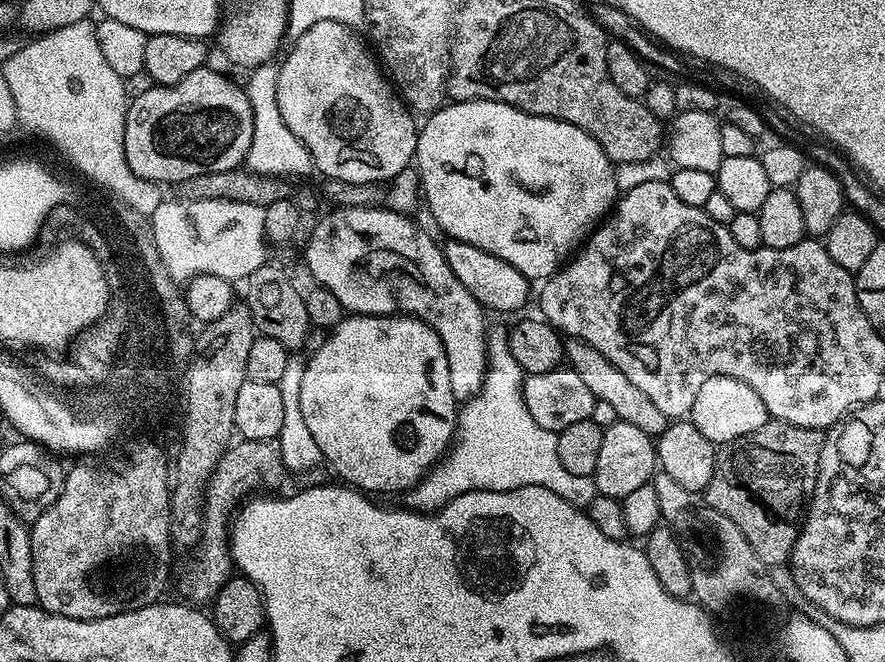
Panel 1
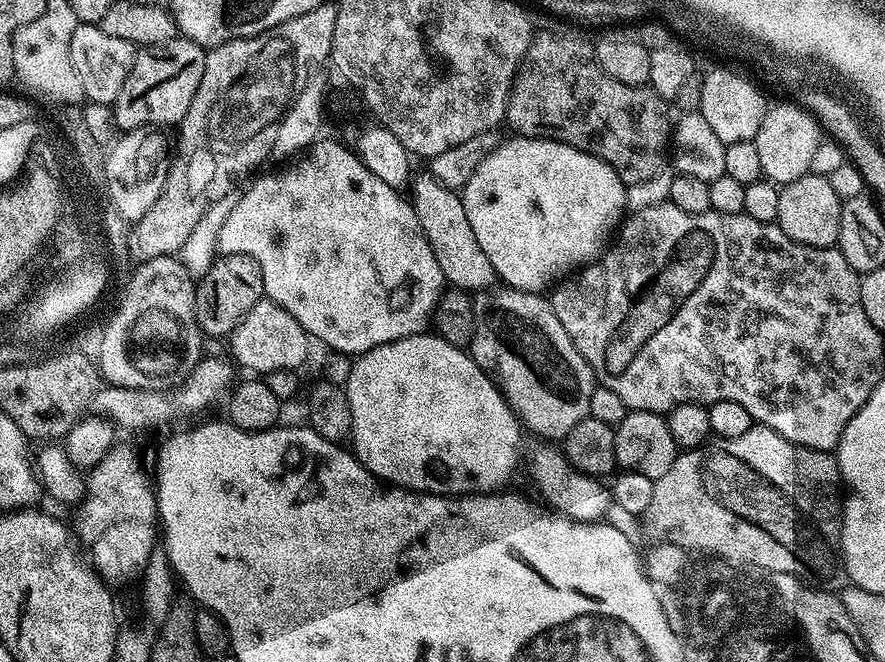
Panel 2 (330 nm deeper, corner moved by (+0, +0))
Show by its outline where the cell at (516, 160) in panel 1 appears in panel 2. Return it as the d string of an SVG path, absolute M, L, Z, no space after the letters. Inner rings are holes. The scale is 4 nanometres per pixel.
M517 135L512 139L516 140L508 140L505 144L500 145L497 143L474 170L468 184L462 189L464 209L466 210L466 218L470 218L470 230L474 230L474 238L478 242L478 246L482 246L486 258L490 258L490 266L494 266L497 277L509 288L517 288L523 292L543 293L569 274L583 268L585 264L593 263L608 247L614 233L625 219L628 190L610 165L574 146L566 146L557 140L542 140L539 136Z

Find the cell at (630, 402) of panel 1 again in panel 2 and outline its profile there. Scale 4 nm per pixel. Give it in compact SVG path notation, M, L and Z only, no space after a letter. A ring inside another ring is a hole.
M431 174L419 176L411 181L410 203L430 242L430 250L434 250L434 258L438 258L445 281L452 288L461 288L469 294L495 289L498 284L496 271L490 266L490 258L486 258L482 246L478 246L474 230L470 230L470 218L466 218L461 193L440 184Z

